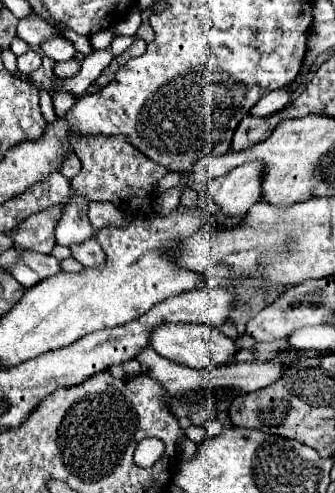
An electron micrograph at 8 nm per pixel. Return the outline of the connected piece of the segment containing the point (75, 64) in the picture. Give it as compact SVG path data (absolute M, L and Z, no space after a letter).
M76 58L66 60L66 62L56 62L52 70L54 70L54 74L60 76L60 78L72 78L74 74L78 74L78 70L80 70L80 62L78 62Z

